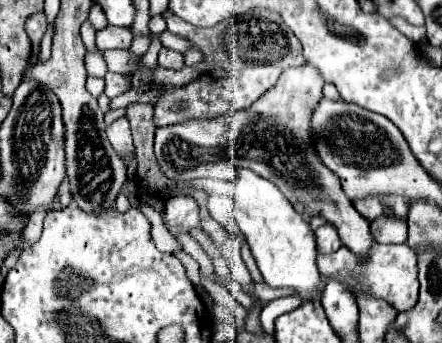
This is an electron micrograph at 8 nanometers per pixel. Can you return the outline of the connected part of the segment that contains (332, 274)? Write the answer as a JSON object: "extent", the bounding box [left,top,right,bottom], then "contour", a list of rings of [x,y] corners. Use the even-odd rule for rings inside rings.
{"extent":[317,245,419,311],"contour":[[[373,245],[365,257],[341,247],[339,255],[319,255],[317,265],[321,275],[327,279],[339,279],[349,283],[353,293],[365,289],[377,299],[385,299],[397,311],[409,311],[419,299],[419,279],[417,279],[417,255],[409,245]]]}

